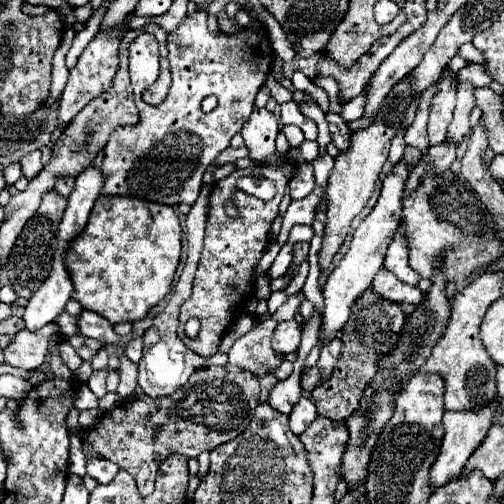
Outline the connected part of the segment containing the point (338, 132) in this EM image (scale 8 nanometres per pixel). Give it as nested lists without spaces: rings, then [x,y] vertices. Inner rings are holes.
[[[332,111],[326,115],[326,121],[328,121],[330,131],[332,131],[332,143],[334,143],[340,151],[348,149],[350,139],[352,139],[352,129],[348,129],[346,121],[344,121],[340,115],[332,113]]]

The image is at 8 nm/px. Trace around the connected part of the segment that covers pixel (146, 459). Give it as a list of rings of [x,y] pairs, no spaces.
[[[228,363],[224,367],[208,367],[204,371],[194,371],[188,383],[168,397],[150,399],[148,395],[142,395],[142,397],[136,397],[134,401],[120,403],[116,409],[104,413],[102,419],[92,429],[86,431],[86,437],[82,435],[82,443],[86,445],[90,453],[86,461],[90,461],[92,457],[104,457],[116,463],[120,469],[128,471],[136,479],[140,495],[146,497],[152,493],[158,467],[166,461],[166,457],[170,457],[172,453],[180,453],[186,459],[194,459],[202,451],[212,451],[218,445],[236,439],[252,421],[258,399],[260,399],[258,379],[246,369],[240,369]]]

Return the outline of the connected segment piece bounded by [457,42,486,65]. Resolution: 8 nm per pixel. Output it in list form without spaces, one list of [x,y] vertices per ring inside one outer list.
[[[471,42],[463,44],[457,54],[473,64],[484,65],[486,63],[484,55]]]

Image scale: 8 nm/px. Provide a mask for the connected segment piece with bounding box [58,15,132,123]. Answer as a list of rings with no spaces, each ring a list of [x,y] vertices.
[[[126,15],[122,23],[114,25],[112,29],[100,31],[88,43],[88,47],[82,51],[76,67],[70,69],[68,83],[66,83],[66,87],[62,91],[62,99],[60,99],[60,111],[58,111],[58,119],[62,123],[70,123],[72,117],[76,117],[76,113],[80,113],[80,109],[84,109],[84,105],[88,105],[100,93],[106,93],[110,89],[110,85],[114,81],[114,75],[116,75],[116,69],[118,69],[118,47],[120,47],[122,37],[130,31],[130,27],[128,27],[130,19],[132,19],[132,15]]]

